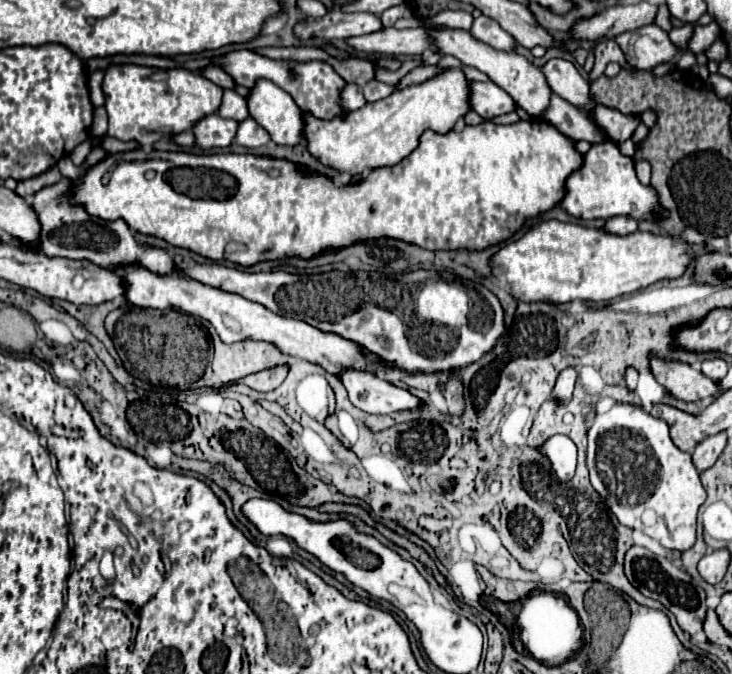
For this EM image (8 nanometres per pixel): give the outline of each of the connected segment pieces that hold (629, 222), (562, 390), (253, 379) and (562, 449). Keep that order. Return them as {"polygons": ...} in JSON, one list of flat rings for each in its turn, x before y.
{"polygons":[[[608,218,606,220,606,226,604,226,606,232,612,232,612,234,620,234,620,236,626,236,626,234,632,234,638,230,638,222,634,218]],[[572,366,560,372,558,382,556,382,556,386,554,386,556,398,558,398,560,402,568,402,568,400,572,398,572,390,574,390,576,378,578,378,578,370,576,370,576,368,572,368]],[[276,366,276,368,264,370,264,372,246,376,242,380,242,384,250,386,254,390,260,390,260,392,270,392,270,390,274,390,274,388,278,388,282,384,282,380,286,378,286,372,288,372,286,366]],[[552,436,542,448,538,448,550,460,556,476,562,482,574,478,576,472,576,446,568,436]]]}

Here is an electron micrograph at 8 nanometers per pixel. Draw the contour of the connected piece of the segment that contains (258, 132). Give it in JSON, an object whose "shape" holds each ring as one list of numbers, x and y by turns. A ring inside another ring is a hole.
{"shape":[[246,118,238,126,236,142,246,148,260,148,270,142,270,134,266,134,266,130,262,130,262,126,258,126,252,118]]}

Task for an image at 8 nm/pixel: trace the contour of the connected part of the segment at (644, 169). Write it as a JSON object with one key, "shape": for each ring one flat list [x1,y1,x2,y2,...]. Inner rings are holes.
{"shape":[[638,161,635,163,635,170,638,179,642,184,649,185,651,180,651,166,647,161]]}

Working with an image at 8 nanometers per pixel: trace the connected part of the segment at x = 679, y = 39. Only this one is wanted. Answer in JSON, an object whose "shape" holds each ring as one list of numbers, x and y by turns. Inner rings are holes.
{"shape":[[692,26,672,28,672,30,670,30,670,40,672,40,676,46,684,48,684,46,686,46,686,42,688,42,688,38,690,38,690,34,692,34]]}

